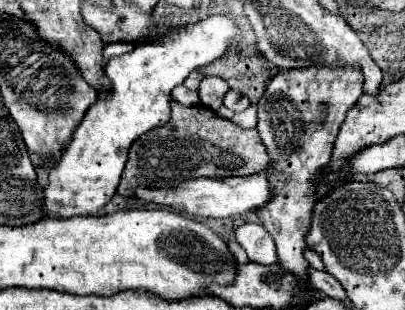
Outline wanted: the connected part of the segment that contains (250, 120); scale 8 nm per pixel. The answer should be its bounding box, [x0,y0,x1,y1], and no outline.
[232,106,256,128]

